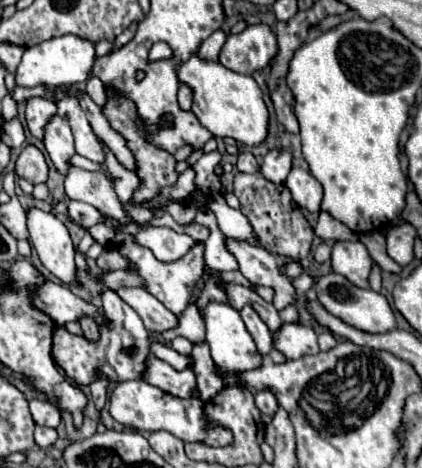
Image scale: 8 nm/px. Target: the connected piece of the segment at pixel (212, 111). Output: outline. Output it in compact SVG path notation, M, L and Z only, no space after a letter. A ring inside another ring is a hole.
M192 54L186 62L180 62L176 74L178 82L186 84L194 92L194 116L216 138L230 136L248 146L258 146L260 142L264 142L268 132L268 108L262 100L262 90L252 76L228 70L220 62L204 60L198 54Z

